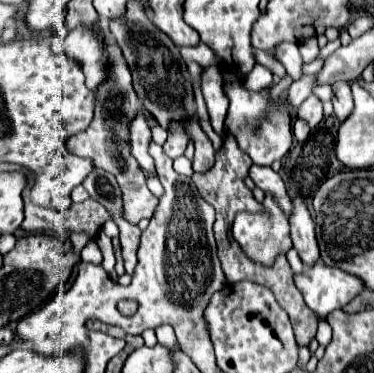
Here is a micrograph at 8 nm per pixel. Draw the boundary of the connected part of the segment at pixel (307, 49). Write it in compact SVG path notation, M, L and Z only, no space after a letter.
M307 40L303 44L299 44L299 50L301 50L301 56L303 56L303 62L309 64L313 60L319 58L319 46L317 46L317 40Z

